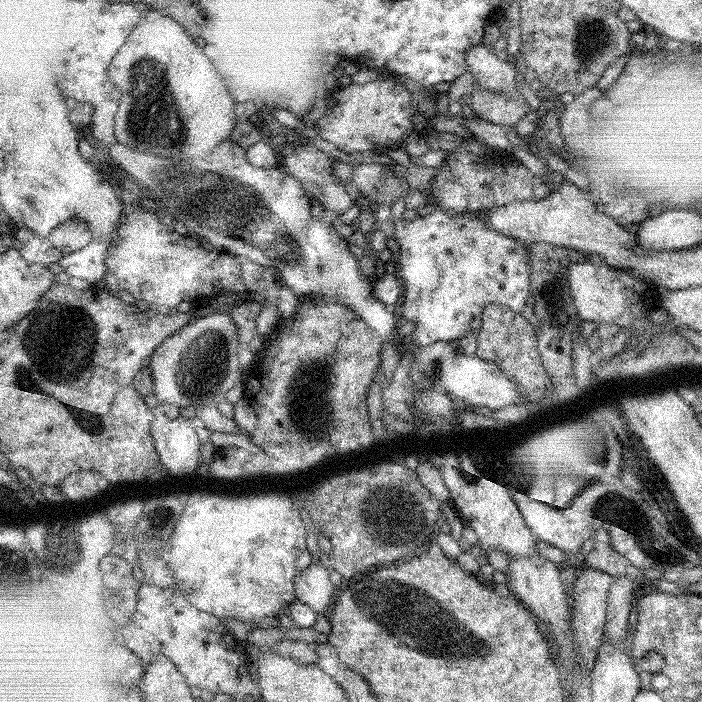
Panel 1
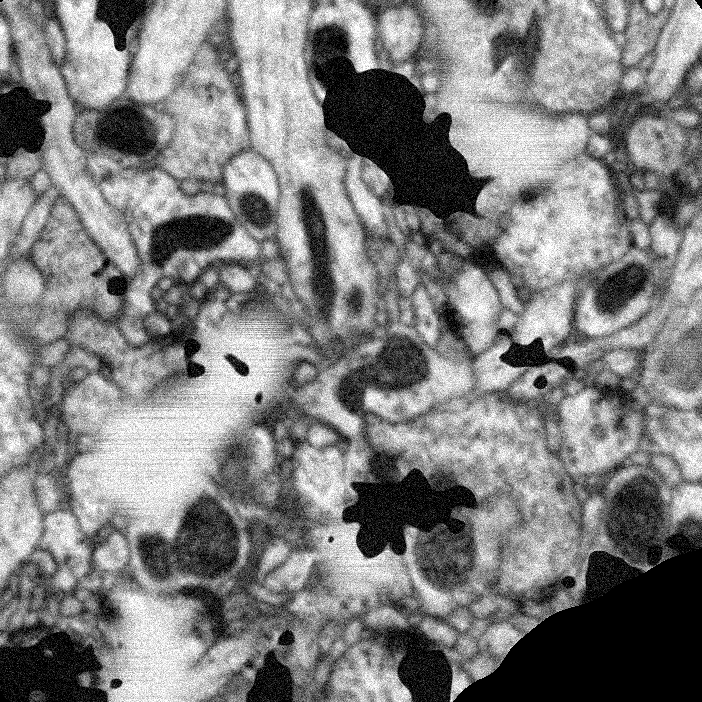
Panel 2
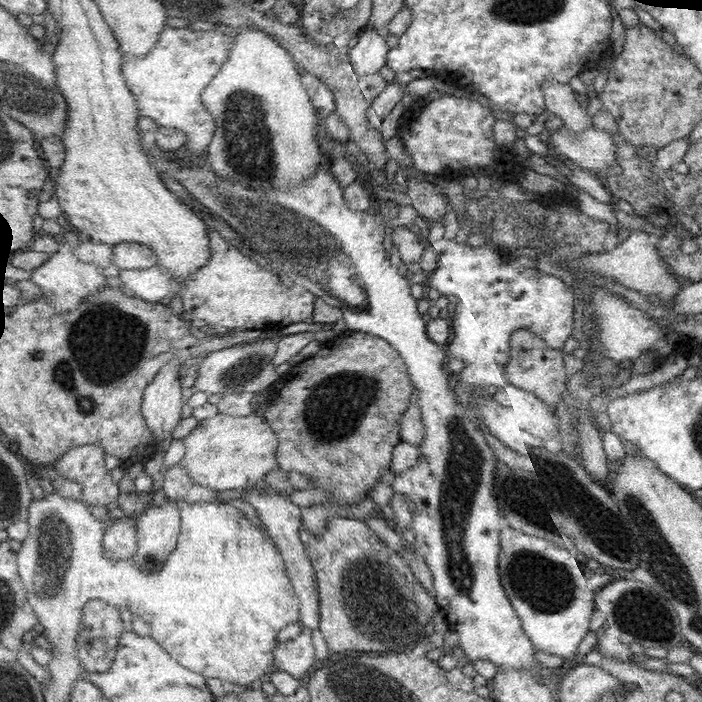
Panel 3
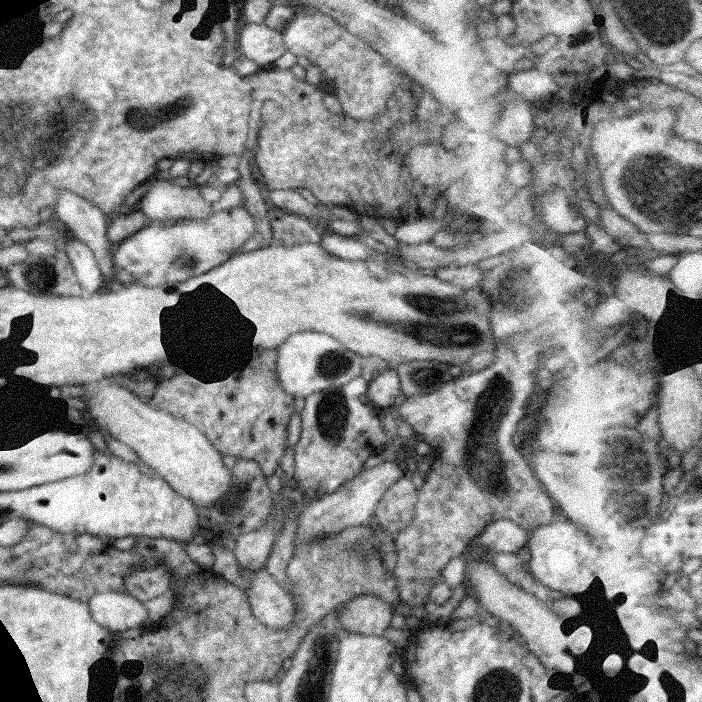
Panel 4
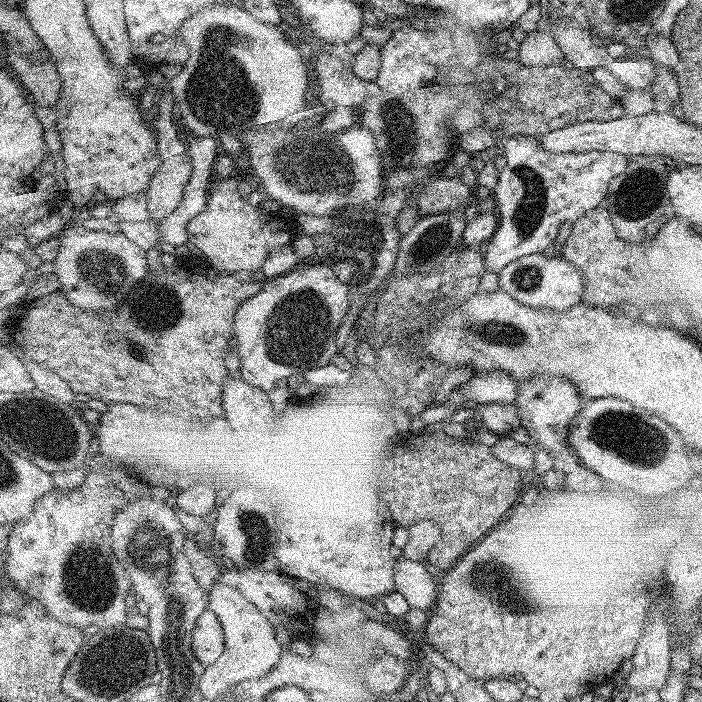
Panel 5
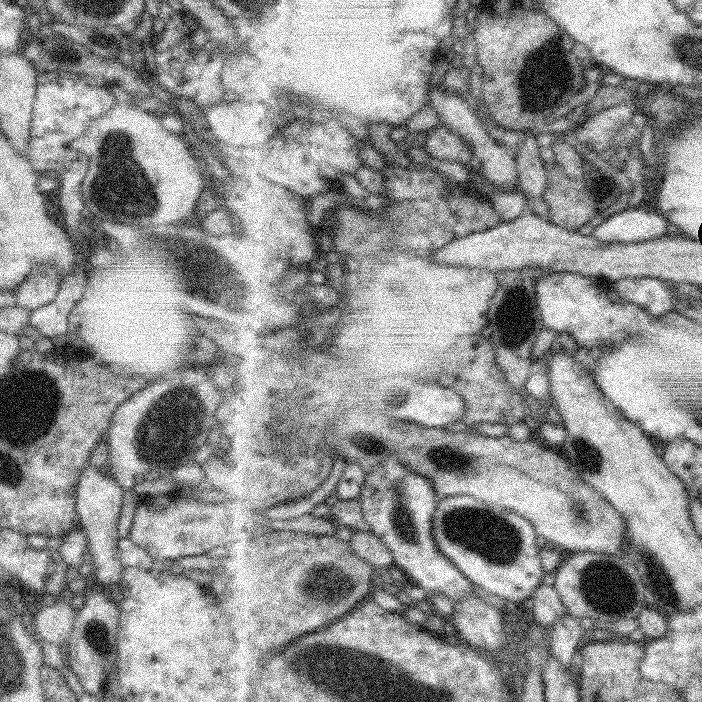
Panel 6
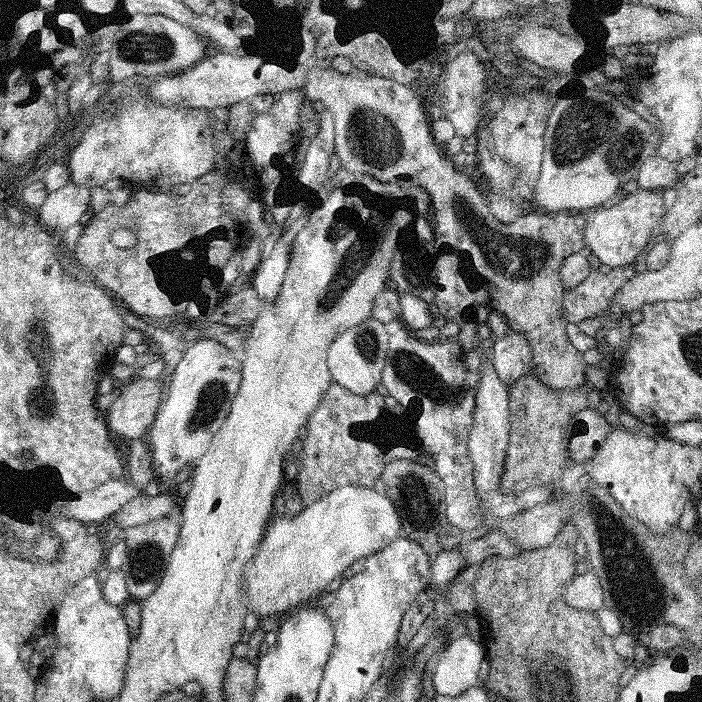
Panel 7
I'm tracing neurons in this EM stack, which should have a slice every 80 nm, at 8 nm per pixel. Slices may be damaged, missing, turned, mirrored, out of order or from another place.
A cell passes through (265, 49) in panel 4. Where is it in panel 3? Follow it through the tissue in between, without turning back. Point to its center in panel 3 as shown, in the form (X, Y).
(297, 659)

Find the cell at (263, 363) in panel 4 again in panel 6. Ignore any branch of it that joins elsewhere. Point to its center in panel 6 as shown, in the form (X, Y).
(470, 366)

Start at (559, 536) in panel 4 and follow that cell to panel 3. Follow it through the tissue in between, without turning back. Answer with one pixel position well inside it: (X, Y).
(369, 54)

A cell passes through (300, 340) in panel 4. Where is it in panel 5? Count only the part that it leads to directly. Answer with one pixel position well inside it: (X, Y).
(535, 280)

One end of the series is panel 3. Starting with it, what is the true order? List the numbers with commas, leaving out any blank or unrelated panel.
3, 1, 6, 5, 2, 7, 4

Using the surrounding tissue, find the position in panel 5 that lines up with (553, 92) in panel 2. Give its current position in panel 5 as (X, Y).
(464, 596)

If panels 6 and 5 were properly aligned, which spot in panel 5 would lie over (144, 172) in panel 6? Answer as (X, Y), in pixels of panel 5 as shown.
(240, 68)

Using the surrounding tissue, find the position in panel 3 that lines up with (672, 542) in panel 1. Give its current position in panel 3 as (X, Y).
(692, 638)

